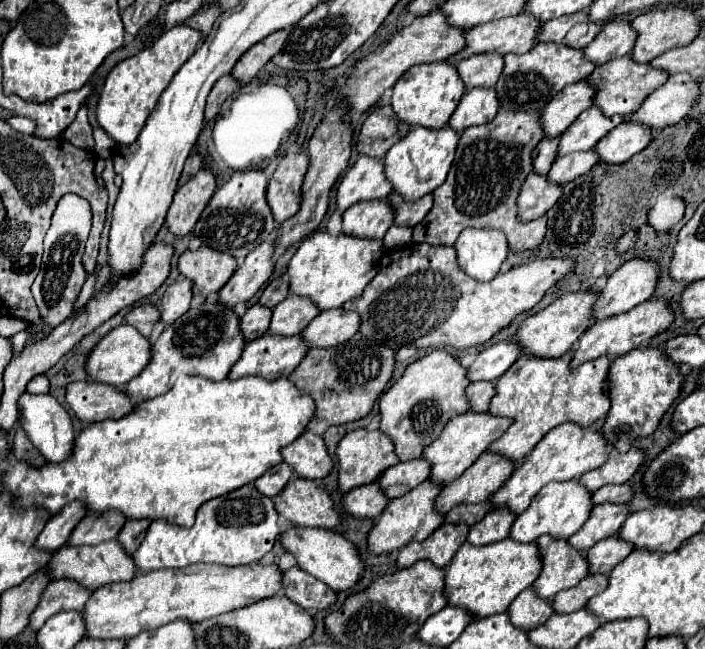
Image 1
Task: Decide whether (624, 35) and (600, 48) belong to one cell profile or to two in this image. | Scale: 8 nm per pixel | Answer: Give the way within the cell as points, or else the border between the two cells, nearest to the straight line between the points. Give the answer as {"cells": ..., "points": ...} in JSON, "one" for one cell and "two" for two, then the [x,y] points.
{"cells":"one","points":[[612,45]]}

